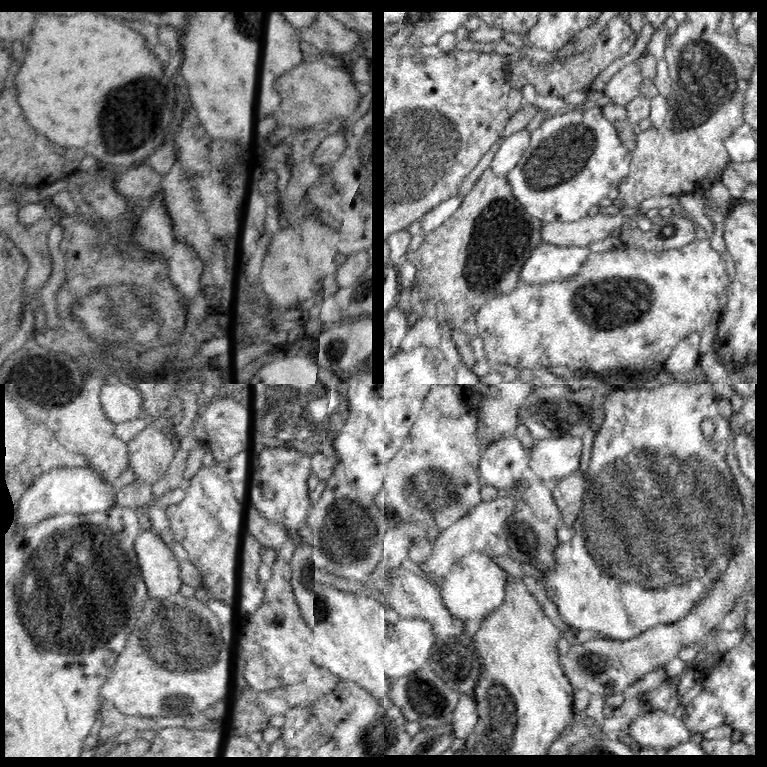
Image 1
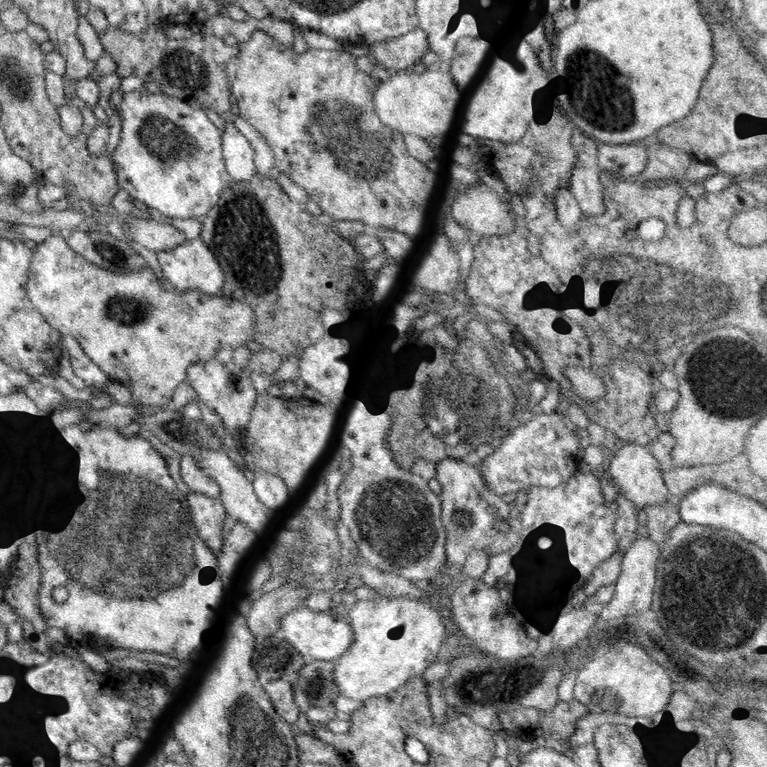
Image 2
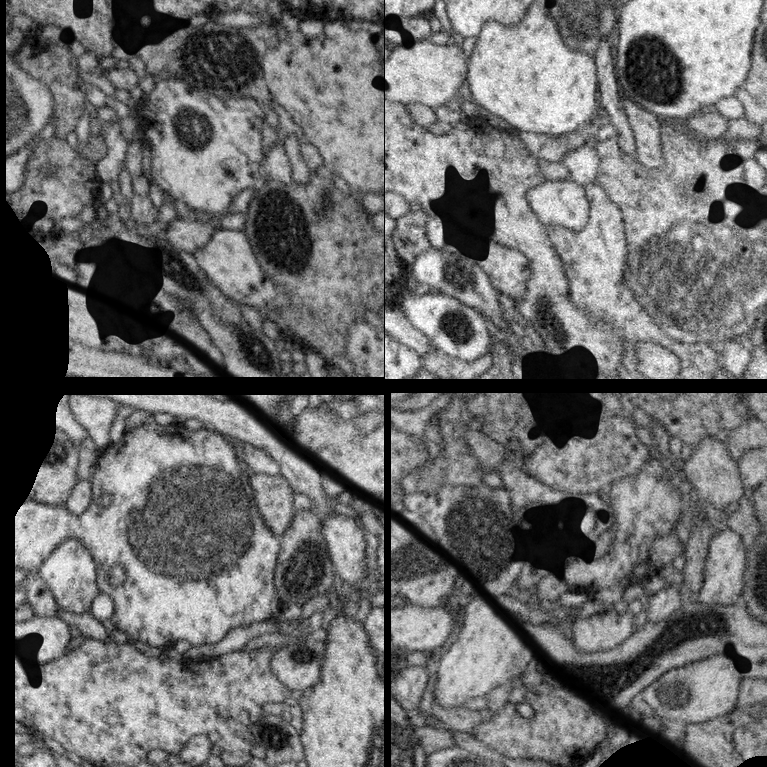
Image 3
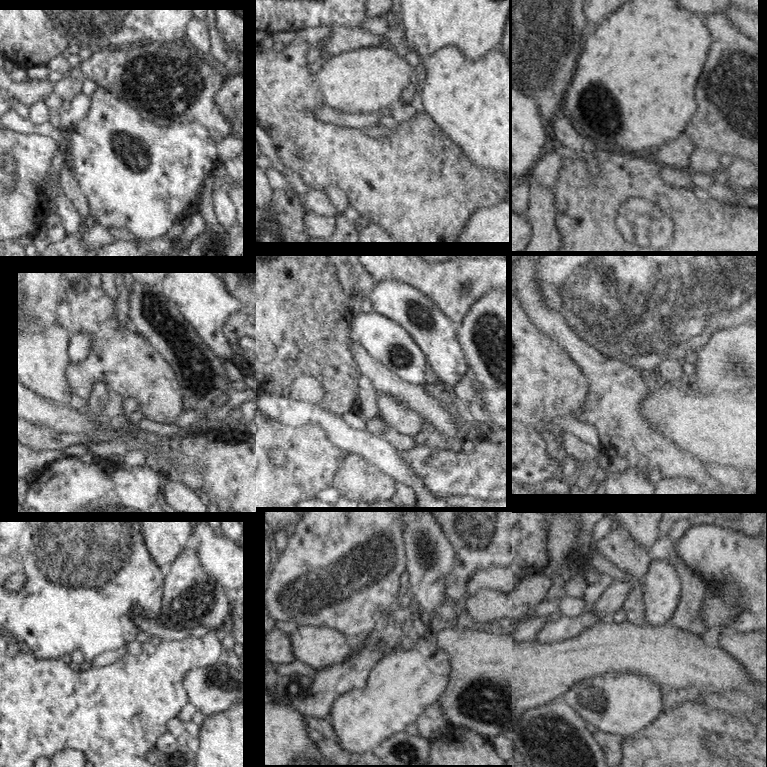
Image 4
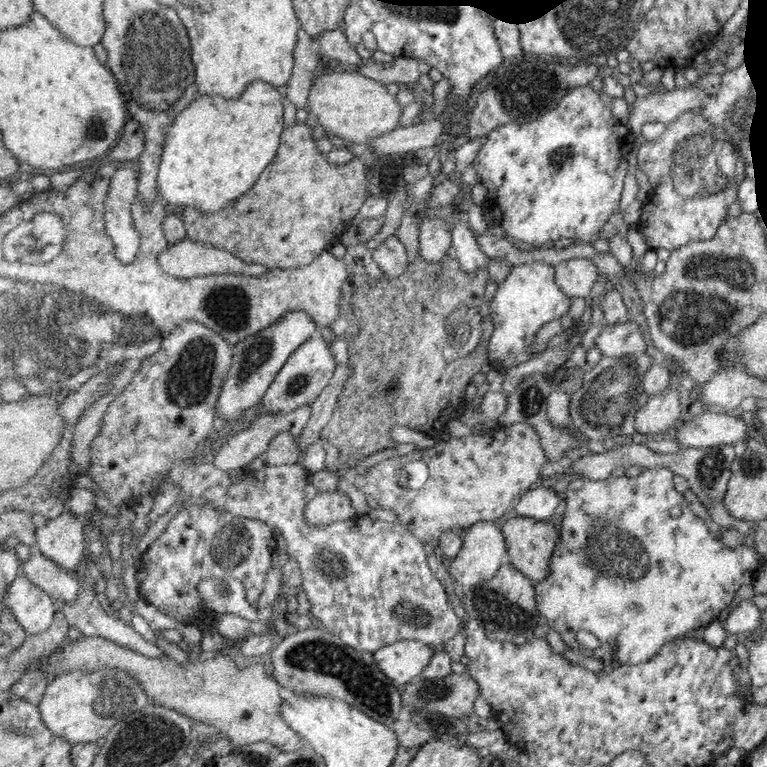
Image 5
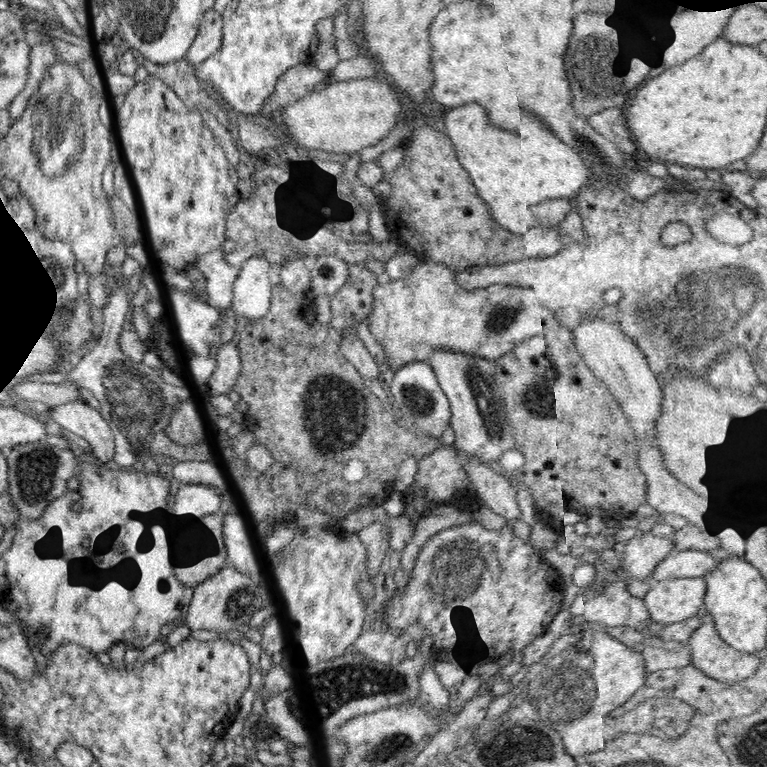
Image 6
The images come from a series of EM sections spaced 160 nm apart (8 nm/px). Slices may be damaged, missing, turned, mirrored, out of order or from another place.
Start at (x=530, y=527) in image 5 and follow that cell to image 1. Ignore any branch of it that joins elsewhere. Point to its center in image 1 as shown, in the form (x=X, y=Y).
(x=569, y=491)

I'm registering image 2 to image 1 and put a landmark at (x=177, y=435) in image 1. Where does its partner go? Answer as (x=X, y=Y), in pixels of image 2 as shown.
(x=607, y=442)

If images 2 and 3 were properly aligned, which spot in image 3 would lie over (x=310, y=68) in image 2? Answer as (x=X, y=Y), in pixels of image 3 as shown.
(x=334, y=43)

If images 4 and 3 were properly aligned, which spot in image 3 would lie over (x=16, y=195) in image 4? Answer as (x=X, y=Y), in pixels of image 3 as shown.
(x=77, y=185)

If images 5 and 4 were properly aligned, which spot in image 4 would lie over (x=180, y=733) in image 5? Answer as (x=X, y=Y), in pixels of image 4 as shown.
(x=515, y=723)

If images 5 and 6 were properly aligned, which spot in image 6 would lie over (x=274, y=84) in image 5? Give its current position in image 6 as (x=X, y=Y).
(x=467, y=93)

